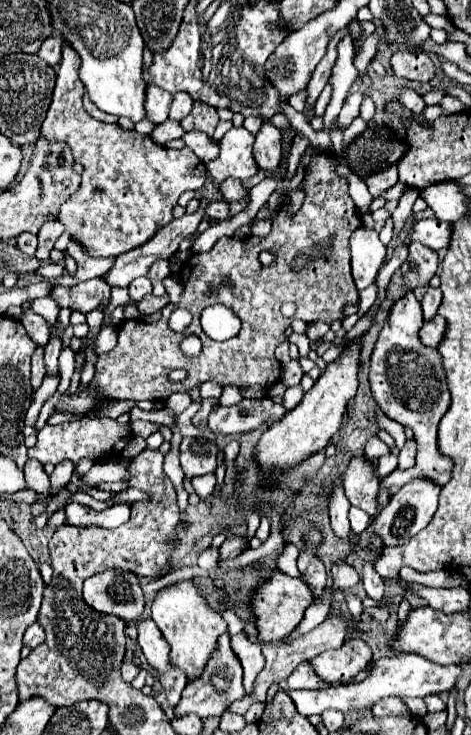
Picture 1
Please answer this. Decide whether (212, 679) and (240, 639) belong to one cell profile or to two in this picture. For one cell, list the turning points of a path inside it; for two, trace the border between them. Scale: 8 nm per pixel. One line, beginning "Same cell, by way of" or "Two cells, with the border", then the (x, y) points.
Two cells, with the border (231, 638), (231, 646), (233, 652), (238, 656), (238, 659), (241, 661), (243, 667), (243, 686), (245, 692)

